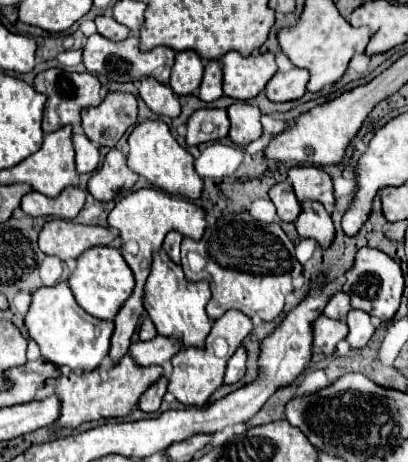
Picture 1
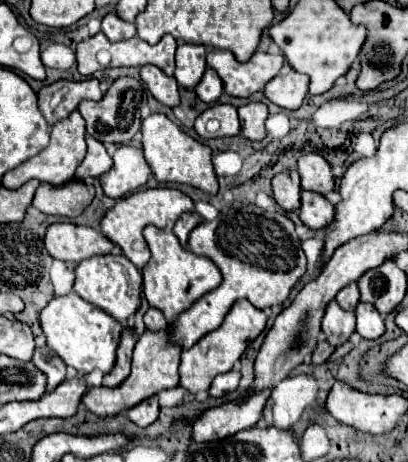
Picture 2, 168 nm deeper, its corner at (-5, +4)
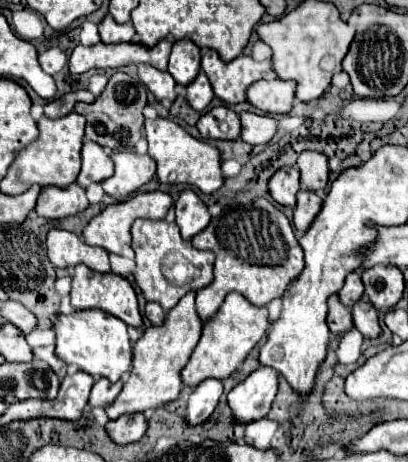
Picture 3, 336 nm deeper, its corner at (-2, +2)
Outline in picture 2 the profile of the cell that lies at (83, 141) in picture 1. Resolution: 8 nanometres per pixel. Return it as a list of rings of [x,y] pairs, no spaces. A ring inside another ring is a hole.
[[[86,134],[86,144],[88,144],[88,152],[86,158],[82,160],[82,164],[76,170],[76,178],[84,180],[84,178],[98,178],[104,172],[108,172],[112,168],[112,158],[106,152],[104,144],[98,142],[96,138]]]

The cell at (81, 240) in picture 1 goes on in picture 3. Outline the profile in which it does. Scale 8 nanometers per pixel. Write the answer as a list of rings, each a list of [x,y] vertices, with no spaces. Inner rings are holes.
[[[53,228],[47,234],[47,256],[53,266],[69,268],[85,264],[95,272],[109,272],[109,254],[103,248],[91,248],[81,236]]]

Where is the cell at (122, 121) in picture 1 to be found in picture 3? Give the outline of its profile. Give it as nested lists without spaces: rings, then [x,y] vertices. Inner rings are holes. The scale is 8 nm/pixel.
[[[115,72],[101,96],[93,104],[83,104],[79,102],[75,106],[75,112],[87,118],[87,128],[85,128],[85,138],[91,142],[97,142],[99,146],[107,146],[111,150],[119,148],[133,148],[141,134],[143,134],[143,108],[147,104],[147,88],[135,80],[133,76],[125,72]]]

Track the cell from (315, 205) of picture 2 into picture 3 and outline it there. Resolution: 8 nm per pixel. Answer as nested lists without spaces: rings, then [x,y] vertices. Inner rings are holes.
[[[299,190],[297,206],[295,206],[295,212],[293,212],[295,228],[305,232],[311,226],[311,222],[315,220],[315,216],[319,214],[319,210],[321,210],[321,198],[315,192]]]

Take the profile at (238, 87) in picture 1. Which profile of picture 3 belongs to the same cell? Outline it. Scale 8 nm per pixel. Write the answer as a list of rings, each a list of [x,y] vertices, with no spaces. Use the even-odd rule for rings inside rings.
[[[205,50],[201,68],[211,82],[215,96],[227,104],[243,102],[247,86],[273,72],[271,60],[255,62],[251,56],[241,54],[231,62],[223,62],[215,50]]]

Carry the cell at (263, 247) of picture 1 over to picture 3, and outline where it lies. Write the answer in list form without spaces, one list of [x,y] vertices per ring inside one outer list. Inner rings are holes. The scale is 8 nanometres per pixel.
[[[267,198],[225,208],[191,242],[195,248],[211,250],[217,256],[213,282],[197,292],[197,314],[203,322],[219,310],[225,296],[233,290],[255,306],[267,306],[273,298],[281,298],[289,282],[303,270],[303,250],[293,236],[293,226],[279,206]]]

